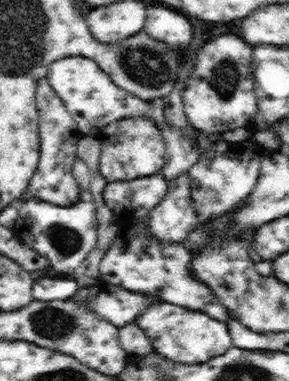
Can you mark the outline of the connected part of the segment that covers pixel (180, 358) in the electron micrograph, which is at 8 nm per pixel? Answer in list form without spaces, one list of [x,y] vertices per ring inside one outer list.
[[[161,300],[149,307],[146,313],[142,313],[137,322],[151,340],[153,351],[172,362],[186,364],[208,362],[214,357],[224,355],[224,351],[232,347],[232,335],[228,335],[224,323],[200,311],[190,311]]]

